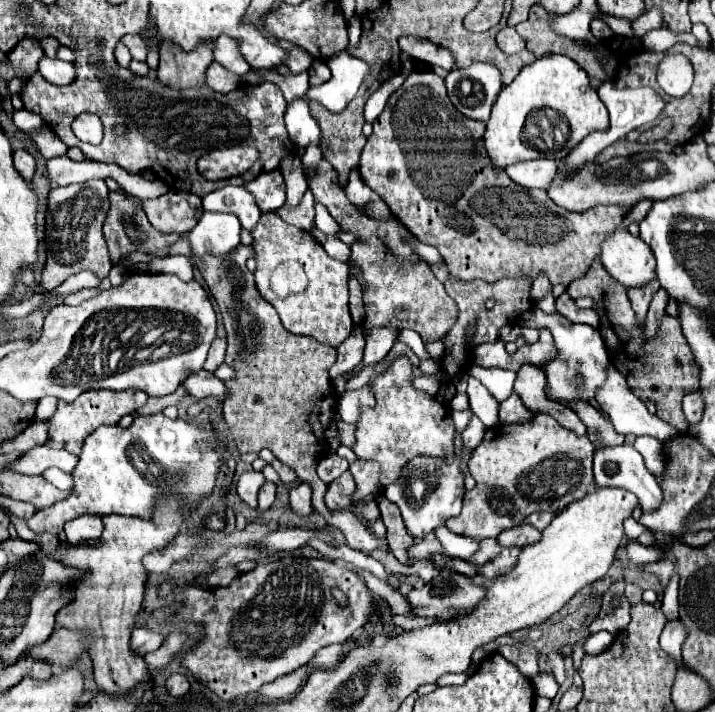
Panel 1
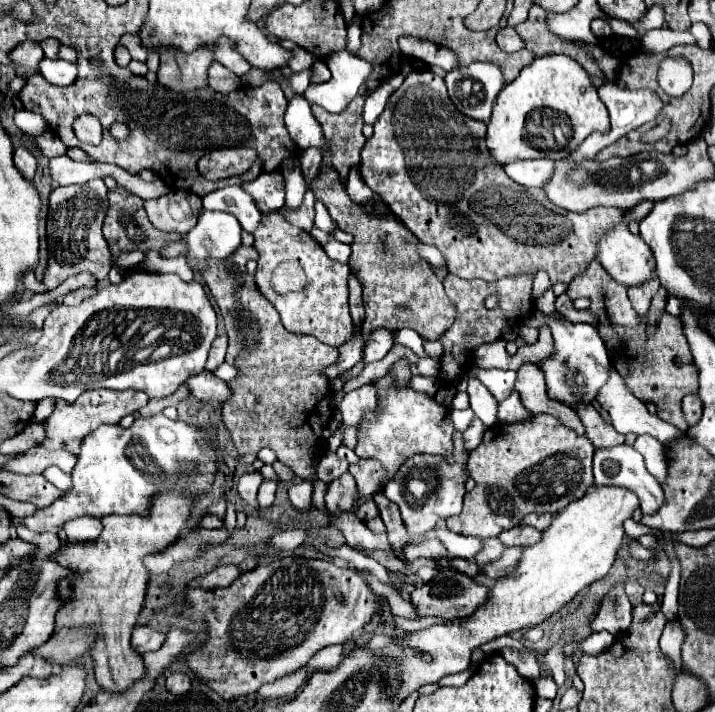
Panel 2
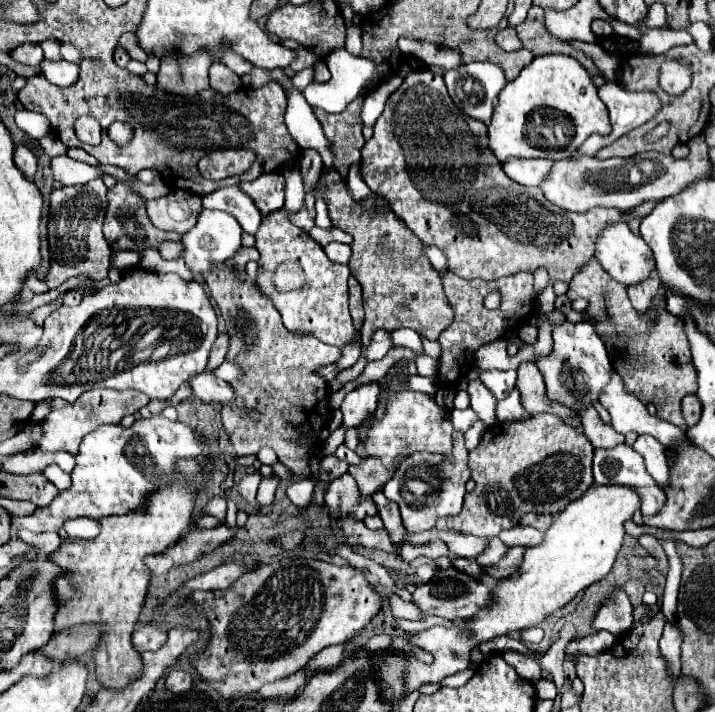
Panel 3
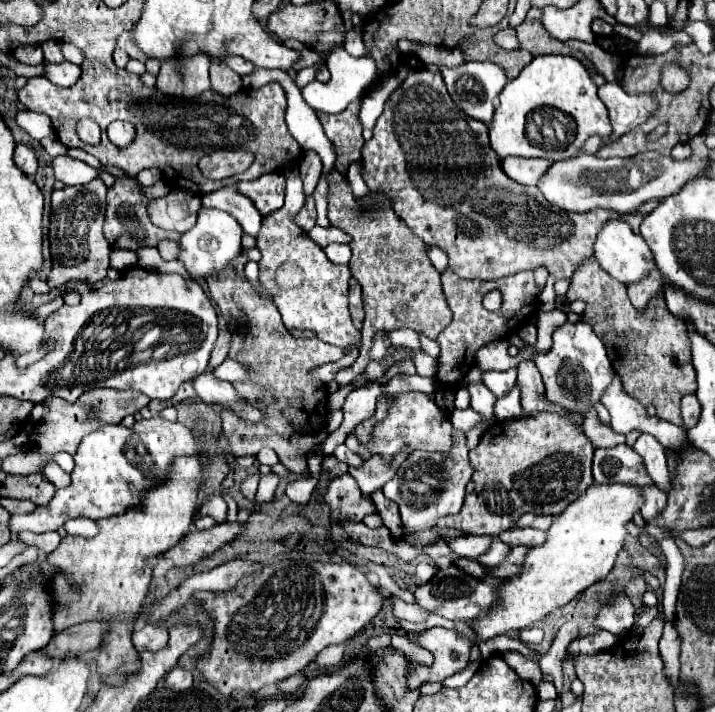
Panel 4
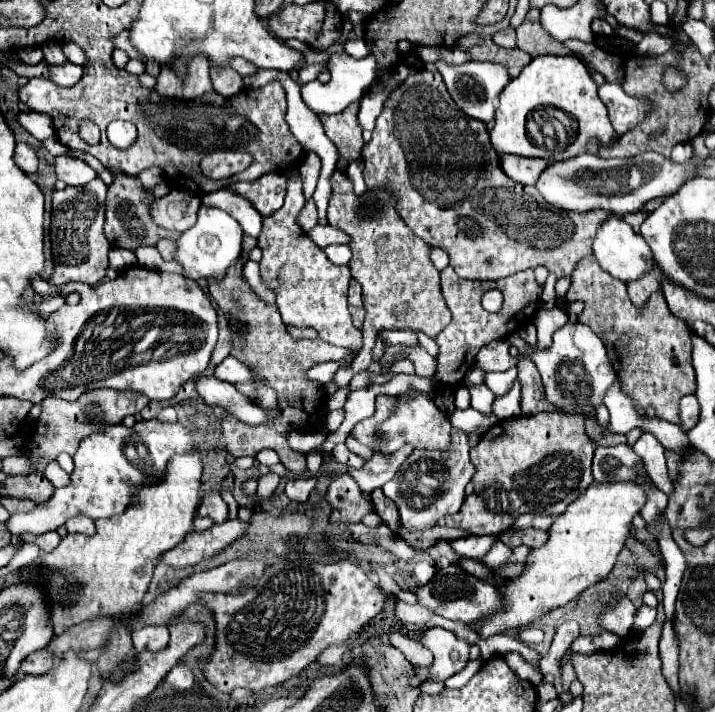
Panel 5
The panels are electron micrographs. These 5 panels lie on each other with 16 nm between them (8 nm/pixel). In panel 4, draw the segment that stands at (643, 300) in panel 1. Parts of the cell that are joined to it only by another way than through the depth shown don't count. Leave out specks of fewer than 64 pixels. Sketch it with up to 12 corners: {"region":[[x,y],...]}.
{"region":[[648,274],[638,284],[628,284],[628,296],[636,308],[646,308],[660,290],[660,276]]}

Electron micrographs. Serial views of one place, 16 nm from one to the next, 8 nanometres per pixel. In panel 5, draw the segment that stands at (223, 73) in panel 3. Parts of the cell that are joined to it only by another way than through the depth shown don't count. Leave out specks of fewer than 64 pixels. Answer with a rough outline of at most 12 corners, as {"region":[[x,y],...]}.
{"region":[[232,68],[210,72],[214,90],[224,98],[244,88],[244,78]]}

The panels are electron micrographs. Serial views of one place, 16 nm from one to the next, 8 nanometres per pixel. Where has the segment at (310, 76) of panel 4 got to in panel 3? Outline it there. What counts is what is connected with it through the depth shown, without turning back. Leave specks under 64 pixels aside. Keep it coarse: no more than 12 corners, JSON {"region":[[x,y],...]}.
{"region":[[314,66],[300,70],[292,84],[302,92],[314,78]]}

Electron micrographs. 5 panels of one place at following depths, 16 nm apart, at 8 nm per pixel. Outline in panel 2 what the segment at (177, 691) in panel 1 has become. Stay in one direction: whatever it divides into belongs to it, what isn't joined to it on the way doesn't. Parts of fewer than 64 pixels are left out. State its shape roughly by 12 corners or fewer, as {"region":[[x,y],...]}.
{"region":[[172,672],[166,688],[180,696],[190,690],[190,674]]}

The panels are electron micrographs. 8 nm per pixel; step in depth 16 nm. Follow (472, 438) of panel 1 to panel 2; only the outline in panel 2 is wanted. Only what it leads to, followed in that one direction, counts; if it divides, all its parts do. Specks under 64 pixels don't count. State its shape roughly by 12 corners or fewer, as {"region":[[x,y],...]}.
{"region":[[474,420],[464,432],[464,442],[468,450],[480,444],[484,424]]}

